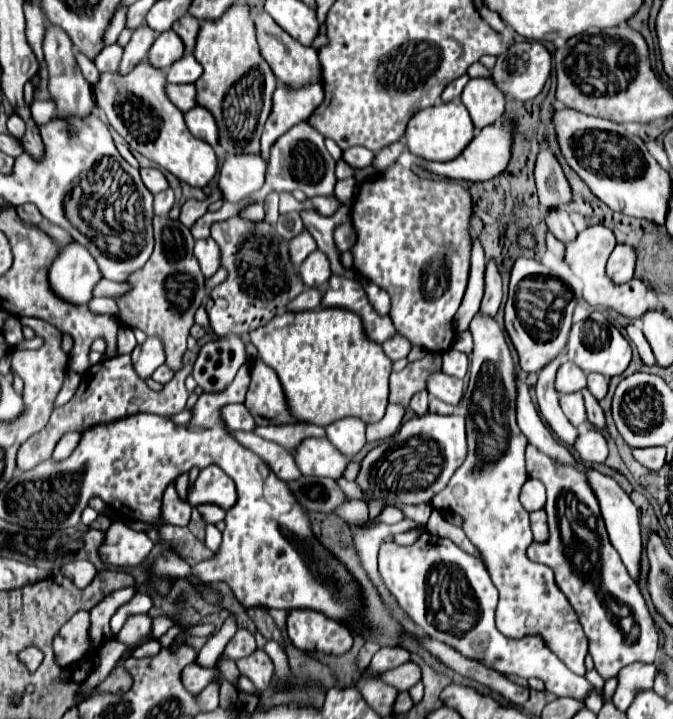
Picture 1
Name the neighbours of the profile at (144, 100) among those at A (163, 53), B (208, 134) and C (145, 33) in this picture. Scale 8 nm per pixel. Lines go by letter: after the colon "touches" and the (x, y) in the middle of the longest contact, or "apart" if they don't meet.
A: touches (154, 65)
B: touches (194, 135)
C: touches (133, 68)

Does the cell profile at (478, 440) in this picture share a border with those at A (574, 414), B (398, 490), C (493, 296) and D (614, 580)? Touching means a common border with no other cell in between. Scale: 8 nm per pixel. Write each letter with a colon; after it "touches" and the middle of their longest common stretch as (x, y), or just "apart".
A: apart
B: touches (461, 464)
C: touches (485, 315)
D: touches (562, 592)

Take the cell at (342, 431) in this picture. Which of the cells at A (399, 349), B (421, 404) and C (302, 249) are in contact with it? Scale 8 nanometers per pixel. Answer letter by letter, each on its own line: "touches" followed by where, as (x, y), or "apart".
A: apart
B: apart
C: apart

